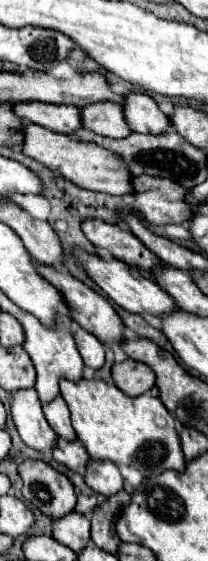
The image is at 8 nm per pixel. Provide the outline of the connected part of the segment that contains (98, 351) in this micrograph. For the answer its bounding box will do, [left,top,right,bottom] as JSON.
[75,327,105,371]

